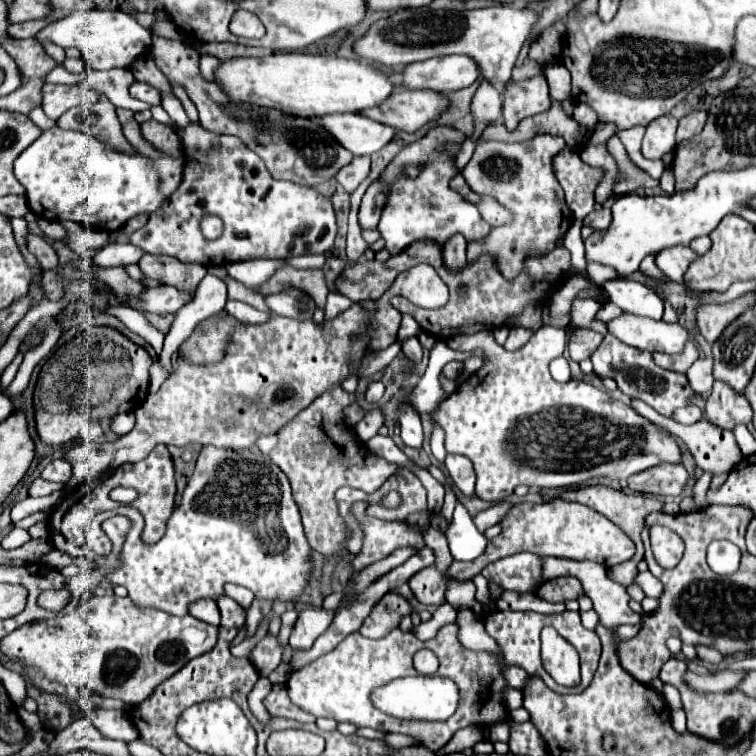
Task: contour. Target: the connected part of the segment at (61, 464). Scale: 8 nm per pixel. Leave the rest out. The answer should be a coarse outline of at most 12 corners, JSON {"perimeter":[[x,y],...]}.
{"perimeter":[[65,459],[51,461],[41,477],[45,481],[67,483],[71,465]]}

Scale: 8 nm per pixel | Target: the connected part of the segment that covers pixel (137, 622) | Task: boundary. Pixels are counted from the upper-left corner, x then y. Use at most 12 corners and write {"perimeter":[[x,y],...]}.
{"perimeter":[[82,595],[9,633],[41,677],[139,705],[197,657],[197,619]]}

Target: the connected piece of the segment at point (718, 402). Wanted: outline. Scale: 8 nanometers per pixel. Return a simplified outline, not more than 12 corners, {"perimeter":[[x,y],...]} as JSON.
{"perimeter":[[723,381],[713,383],[705,413],[733,429],[753,417],[749,401]]}

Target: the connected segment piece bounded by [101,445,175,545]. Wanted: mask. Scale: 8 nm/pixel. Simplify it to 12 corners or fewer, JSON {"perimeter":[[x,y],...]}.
{"perimeter":[[157,445],[143,461],[101,477],[105,511],[117,485],[139,491],[143,543],[157,543],[175,507],[173,459]]}

